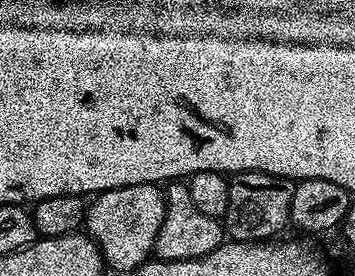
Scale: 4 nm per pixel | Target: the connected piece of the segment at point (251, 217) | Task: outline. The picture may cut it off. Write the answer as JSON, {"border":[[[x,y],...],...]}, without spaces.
{"border":[[[260,171],[238,172],[229,182],[229,209],[225,209],[222,224],[226,234],[237,243],[262,243],[276,238],[275,235],[284,226],[290,224],[289,205],[293,205],[293,189],[295,183],[290,179],[282,179],[276,175],[266,175]]]}

